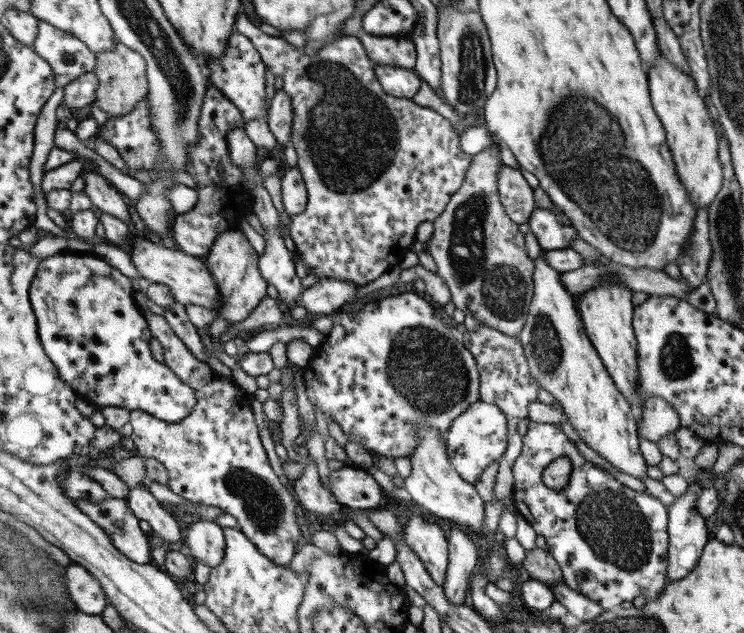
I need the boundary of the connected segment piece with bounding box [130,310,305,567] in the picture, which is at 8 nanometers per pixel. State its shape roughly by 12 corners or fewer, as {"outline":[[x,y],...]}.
{"outline":[[144,310],[196,390],[181,422],[132,410],[141,458],[179,496],[231,514],[280,566],[299,552],[290,486],[247,394]]}

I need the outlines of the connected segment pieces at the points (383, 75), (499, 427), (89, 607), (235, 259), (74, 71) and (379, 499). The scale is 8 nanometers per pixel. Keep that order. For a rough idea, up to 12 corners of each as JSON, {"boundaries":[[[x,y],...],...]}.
{"boundaries":[[[377,65],[391,96],[411,100],[421,90],[413,69]],[[472,404],[448,431],[448,455],[475,484],[508,450],[508,416]],[[66,568],[68,590],[76,606],[103,615],[108,597],[87,568]],[[226,230],[204,258],[220,288],[219,318],[247,320],[267,294],[260,256]],[[40,20],[35,49],[64,89],[98,64],[86,42]],[[361,468],[329,473],[345,507],[378,509],[389,502],[379,482]]]}

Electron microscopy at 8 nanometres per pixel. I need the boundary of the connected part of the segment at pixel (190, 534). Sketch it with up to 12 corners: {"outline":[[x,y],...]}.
{"outline":[[201,519],[189,524],[184,542],[196,564],[213,569],[225,559],[224,528]]}

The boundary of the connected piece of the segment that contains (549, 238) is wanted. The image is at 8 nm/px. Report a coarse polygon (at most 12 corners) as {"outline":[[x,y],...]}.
{"outline":[[536,208],[528,224],[547,251],[580,238],[558,211]]}

